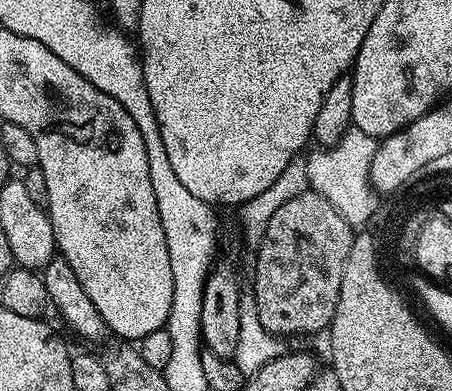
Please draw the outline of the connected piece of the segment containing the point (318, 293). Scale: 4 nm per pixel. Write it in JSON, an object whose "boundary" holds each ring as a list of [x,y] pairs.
{"boundary":[[[307,189],[291,201],[283,201],[275,209],[275,217],[267,225],[267,233],[256,244],[257,264],[253,267],[253,292],[251,298],[257,305],[259,321],[263,329],[278,337],[285,335],[313,335],[316,331],[324,332],[333,322],[339,293],[343,285],[343,269],[347,257],[353,248],[355,231],[351,223],[336,211],[335,205],[327,201],[319,192]]]}

